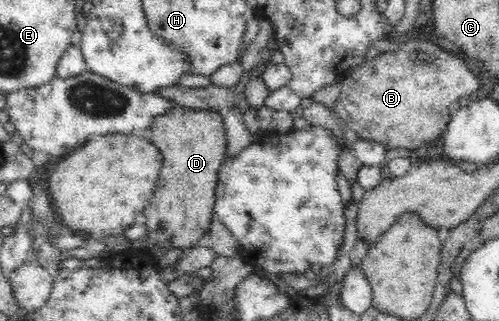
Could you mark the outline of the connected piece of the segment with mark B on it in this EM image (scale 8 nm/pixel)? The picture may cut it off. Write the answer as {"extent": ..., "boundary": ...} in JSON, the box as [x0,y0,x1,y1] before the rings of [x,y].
{"extent":[332,40,483,151],"boundary":[[[396,40],[399,50],[384,51],[378,56],[368,59],[364,64],[352,68],[353,72],[346,74],[338,84],[341,89],[340,99],[332,110],[340,116],[347,128],[352,128],[360,139],[376,141],[382,144],[387,151],[404,148],[416,151],[422,144],[434,140],[442,135],[451,120],[450,105],[460,98],[475,98],[476,92],[483,84],[468,70],[468,66],[444,48],[438,48],[430,40]]]}

